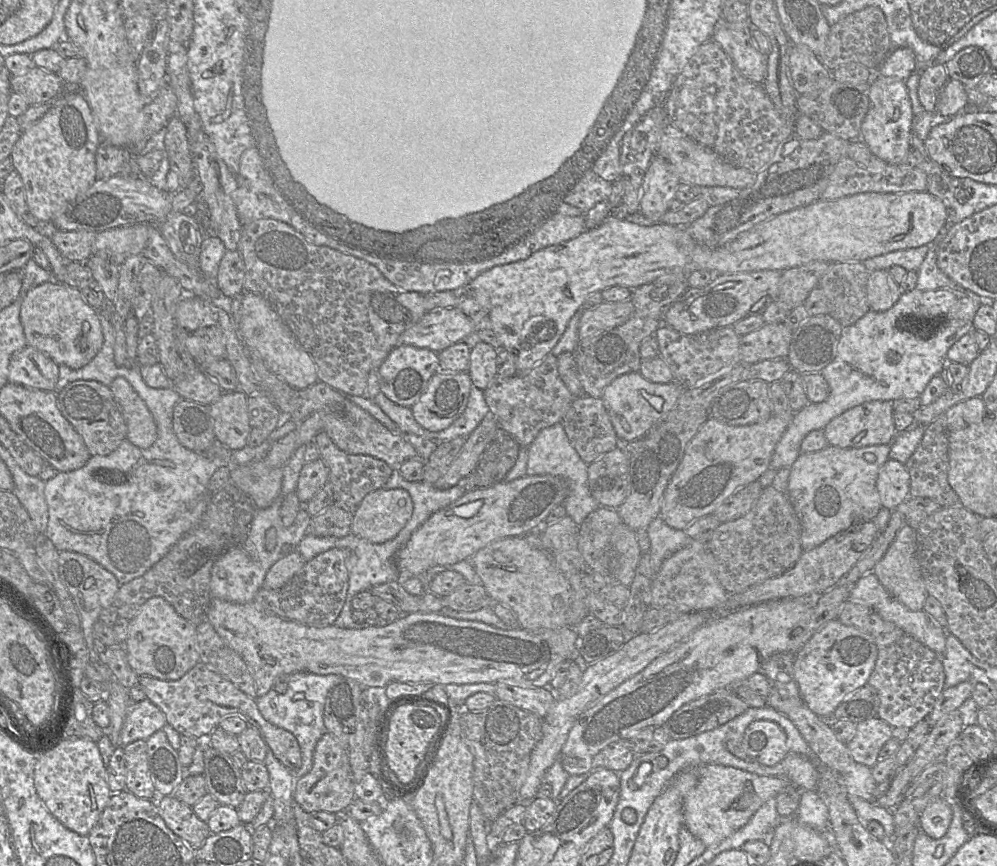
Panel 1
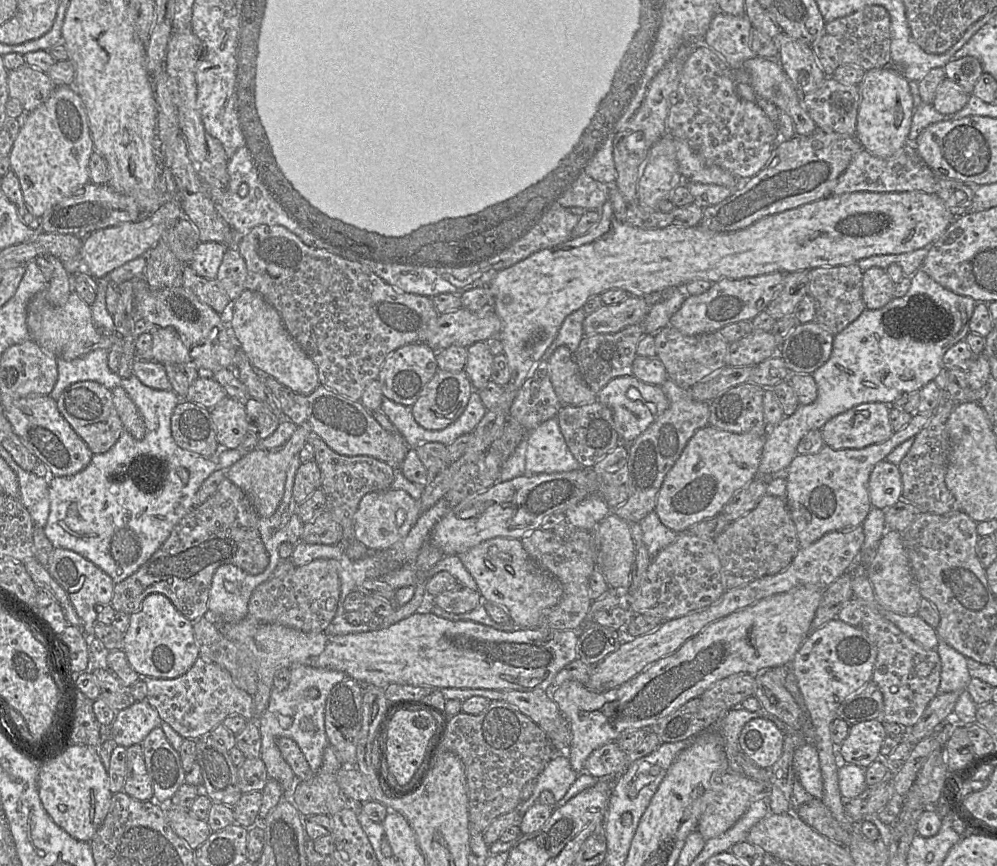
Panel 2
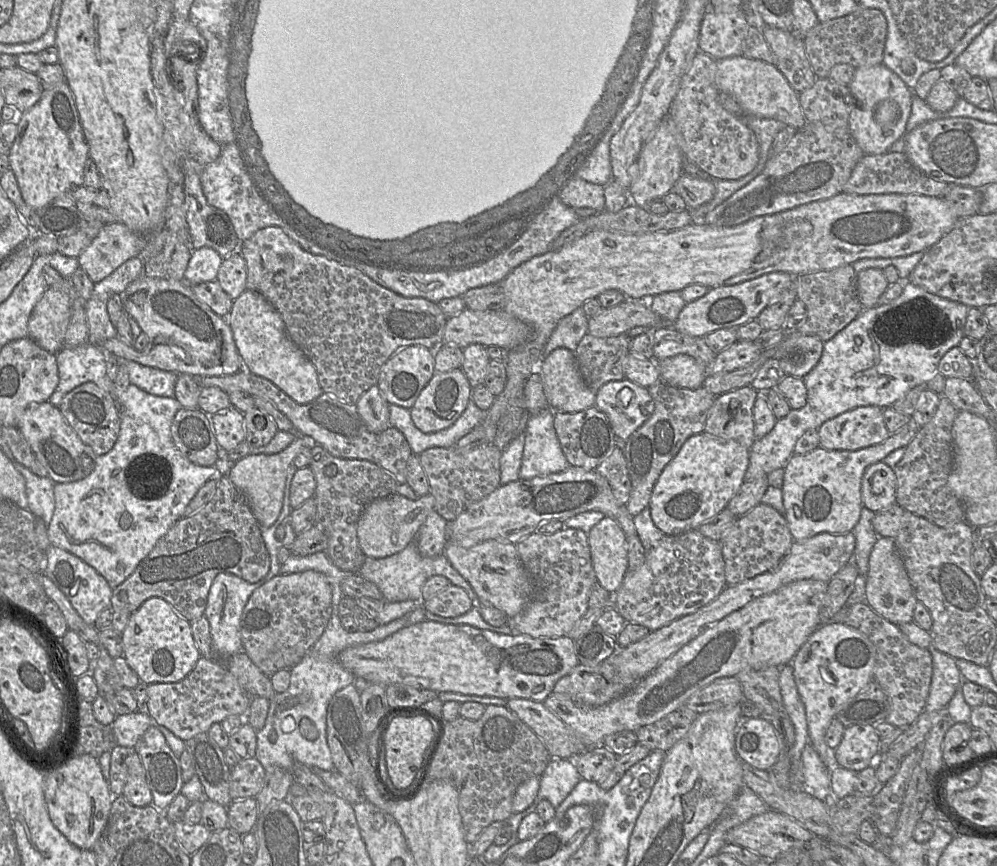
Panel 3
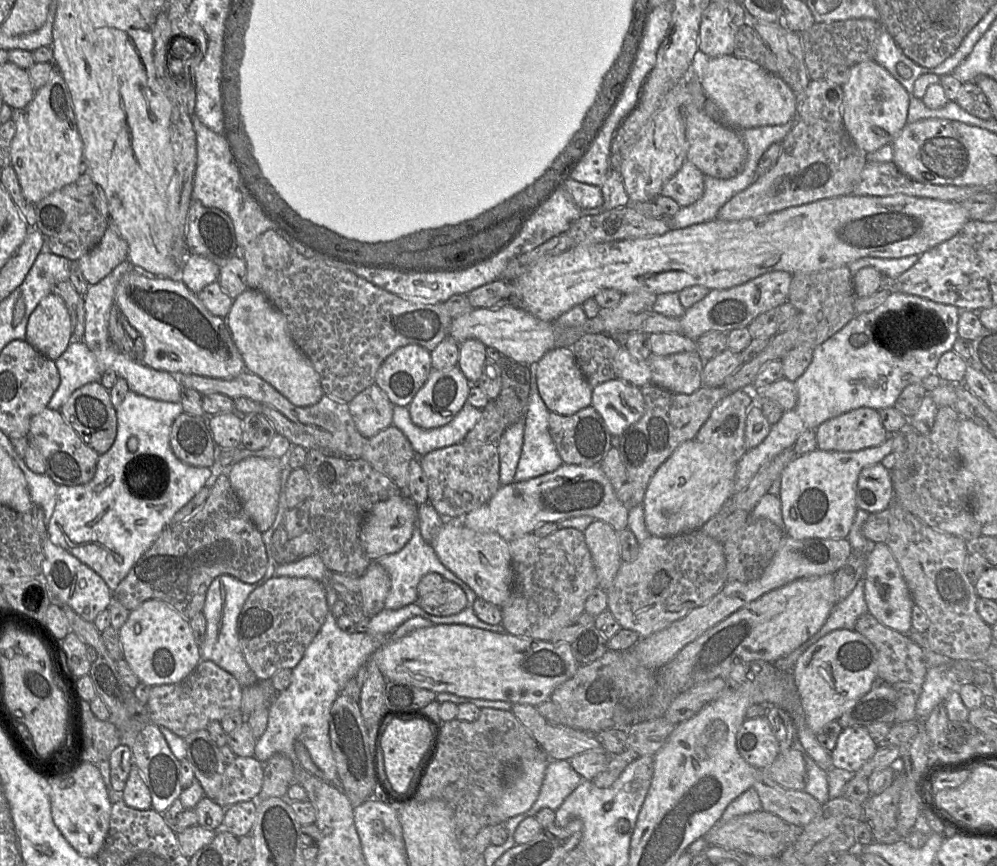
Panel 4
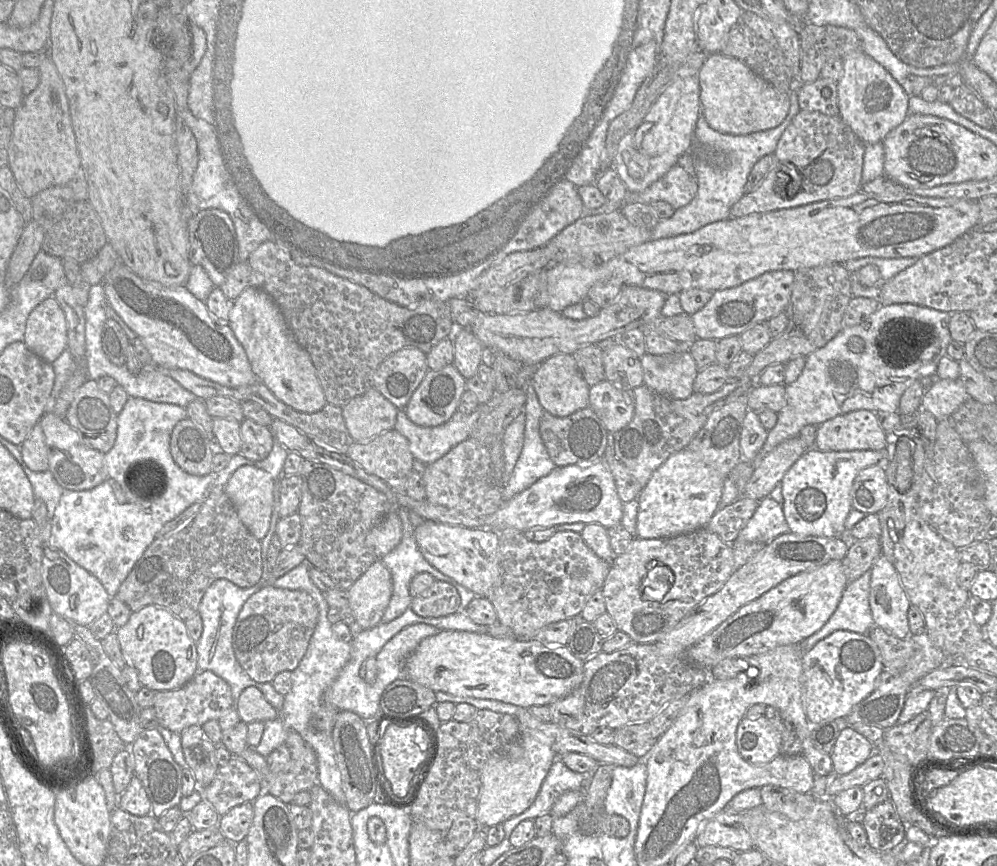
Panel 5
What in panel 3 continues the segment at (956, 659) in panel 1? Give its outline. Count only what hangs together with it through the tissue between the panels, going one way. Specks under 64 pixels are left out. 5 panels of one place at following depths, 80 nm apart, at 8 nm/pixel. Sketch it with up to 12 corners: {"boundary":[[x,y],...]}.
{"boundary":[[934,648],[924,710],[945,711],[964,682],[956,659]]}

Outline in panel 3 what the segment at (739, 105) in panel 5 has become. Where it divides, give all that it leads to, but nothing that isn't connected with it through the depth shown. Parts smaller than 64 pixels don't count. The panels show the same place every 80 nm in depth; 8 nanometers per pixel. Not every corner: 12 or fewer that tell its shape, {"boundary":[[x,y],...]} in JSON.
{"boundary":[[717,60],[715,83],[749,114],[796,130],[799,93],[772,63]]}

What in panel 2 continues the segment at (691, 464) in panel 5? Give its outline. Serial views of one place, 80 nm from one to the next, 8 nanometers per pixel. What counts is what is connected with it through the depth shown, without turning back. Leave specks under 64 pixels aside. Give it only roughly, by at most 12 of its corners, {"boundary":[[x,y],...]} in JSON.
{"boundary":[[697,430],[656,500],[678,532],[758,475],[766,435]]}

